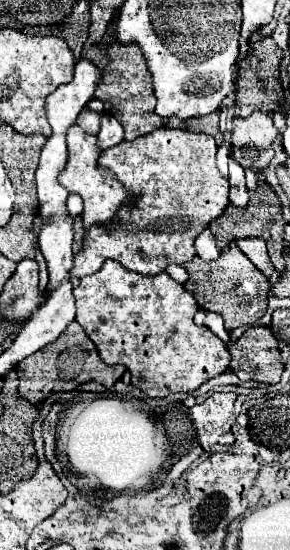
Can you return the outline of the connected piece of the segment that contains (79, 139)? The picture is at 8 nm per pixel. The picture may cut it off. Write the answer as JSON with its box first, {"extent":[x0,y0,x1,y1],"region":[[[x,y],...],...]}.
{"extent":[59,124,135,234],"region":[[[73,124],[67,132],[67,146],[69,146],[69,160],[67,160],[65,170],[59,174],[59,184],[63,184],[69,192],[81,196],[85,234],[89,232],[91,224],[103,224],[103,226],[111,228],[113,220],[117,216],[117,210],[123,208],[123,204],[133,202],[135,196],[115,178],[115,174],[109,174],[107,170],[97,166],[99,154],[103,152],[97,146],[97,136],[91,136],[87,132],[83,132],[77,124]]]}

